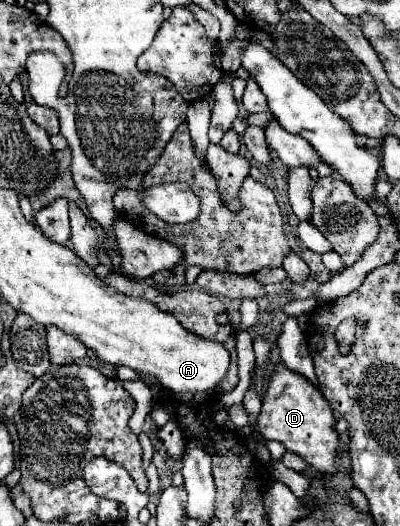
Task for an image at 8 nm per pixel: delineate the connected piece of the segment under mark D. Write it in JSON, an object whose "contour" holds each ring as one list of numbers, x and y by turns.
{"contour":[[278,365,270,377,270,387,264,395,256,431,266,439,280,441,288,451,302,457,316,471,334,475,336,449,340,443,340,435,334,425,334,413,328,409,328,401,322,397,322,393,306,377,286,369,284,365]]}

